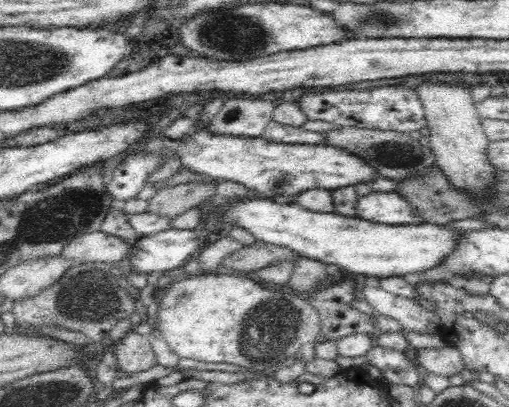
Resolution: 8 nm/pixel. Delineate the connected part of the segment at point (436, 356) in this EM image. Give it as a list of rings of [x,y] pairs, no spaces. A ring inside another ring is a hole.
[[[445,345],[440,349],[416,349],[418,365],[437,375],[459,374],[464,368],[460,352],[452,346]]]

